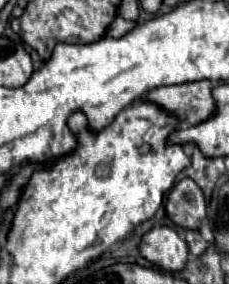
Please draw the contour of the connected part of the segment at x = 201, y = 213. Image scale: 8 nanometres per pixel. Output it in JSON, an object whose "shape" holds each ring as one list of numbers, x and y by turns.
{"shape":[[184,178,172,188,166,202,166,214,176,226,200,230,200,224,206,218,206,200,194,180]]}

